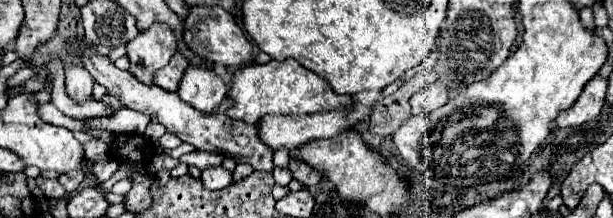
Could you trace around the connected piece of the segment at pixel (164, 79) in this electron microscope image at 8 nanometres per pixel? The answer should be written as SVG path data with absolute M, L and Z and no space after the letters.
M174 54L172 60L168 62L168 66L158 72L158 76L154 78L154 82L156 82L160 88L168 90L168 92L176 92L180 80L182 80L182 76L184 76L184 72L186 72L186 66L188 66L188 60L182 58L180 54L178 54L178 56Z

